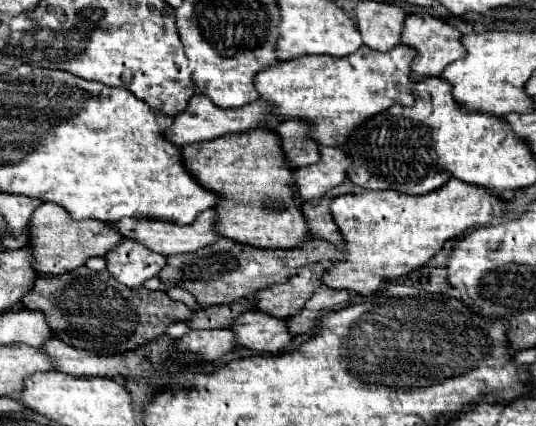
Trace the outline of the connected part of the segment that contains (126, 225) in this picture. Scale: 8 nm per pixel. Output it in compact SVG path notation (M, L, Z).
M207 209L207 211L201 211L191 225L183 225L183 227L177 223L167 223L167 221L157 221L157 219L121 219L121 221L115 221L111 225L115 231L119 231L121 237L135 239L137 243L145 245L147 249L167 257L167 255L197 251L199 247L207 247L207 243L215 243L215 239L219 235L213 229L213 221L215 221L215 211Z

